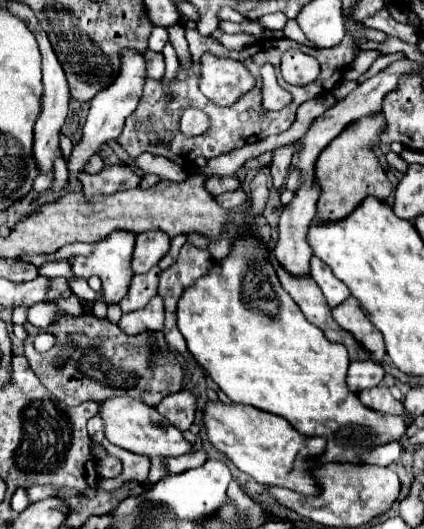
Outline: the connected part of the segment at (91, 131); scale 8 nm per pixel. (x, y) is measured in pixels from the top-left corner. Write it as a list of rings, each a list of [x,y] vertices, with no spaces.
[[[125,51],[125,57],[121,61],[121,73],[119,73],[117,81],[113,81],[113,85],[109,85],[109,89],[103,89],[101,93],[97,93],[97,97],[93,97],[91,107],[89,107],[89,115],[87,115],[87,121],[85,121],[85,127],[83,127],[83,137],[81,137],[79,143],[73,145],[73,151],[71,151],[69,159],[67,159],[67,171],[69,171],[67,189],[71,193],[81,193],[83,191],[83,185],[79,181],[79,173],[85,171],[85,167],[89,163],[89,157],[93,153],[97,153],[97,149],[103,143],[119,139],[123,123],[125,123],[125,117],[129,113],[133,113],[137,103],[139,103],[139,97],[143,93],[145,77],[147,77],[147,73],[145,73],[145,61],[143,61],[141,53]]]

